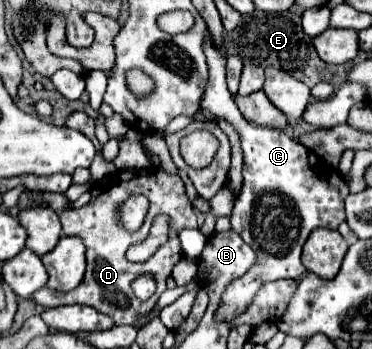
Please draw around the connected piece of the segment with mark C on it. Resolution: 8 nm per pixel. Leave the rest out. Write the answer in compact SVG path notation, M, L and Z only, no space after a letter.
M206 35L204 53L208 63L208 81L206 93L200 101L200 111L212 113L214 119L230 121L230 125L234 125L240 135L240 145L244 153L244 185L238 201L234 203L230 221L232 229L250 247L254 247L258 255L256 267L252 267L244 277L234 279L222 293L222 301L216 311L216 321L222 323L242 315L252 305L254 295L264 283L278 279L298 279L306 273L306 267L300 261L302 245L306 243L312 229L338 229L338 225L346 221L344 197L348 195L348 185L310 149L296 143L288 131L248 123L238 111L226 87L226 53L212 43L210 35Z

